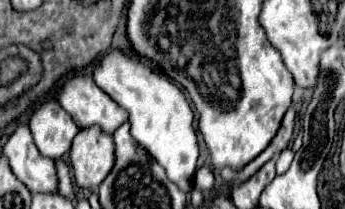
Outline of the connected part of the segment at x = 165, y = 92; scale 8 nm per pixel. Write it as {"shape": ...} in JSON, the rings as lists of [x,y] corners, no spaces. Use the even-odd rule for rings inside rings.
{"shape":[[[117,50],[99,60],[93,80],[129,112],[131,136],[165,168],[171,182],[183,192],[189,192],[199,158],[199,144],[193,130],[193,110],[185,94],[164,74],[153,72],[145,60],[127,58]]]}

